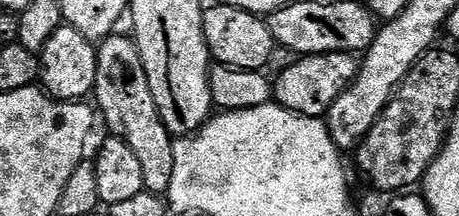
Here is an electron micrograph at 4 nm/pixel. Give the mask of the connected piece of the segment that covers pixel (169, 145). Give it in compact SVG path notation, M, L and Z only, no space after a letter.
M112 33L98 40L95 48L97 81L93 103L102 122L103 119L107 122L107 127L111 130L108 132L114 138L125 141L129 149L133 149L145 177L143 190L150 195L163 197L173 181L175 139L171 130L161 121L161 113L157 113L157 103L153 101L153 91L149 89L149 81L145 77L145 69L134 38L130 34L119 34Z

